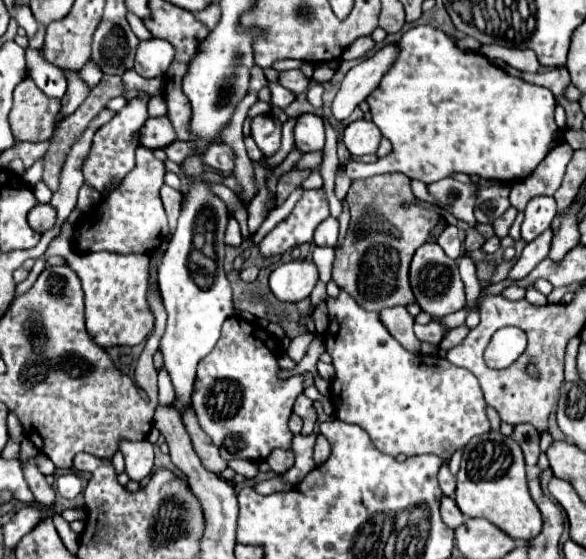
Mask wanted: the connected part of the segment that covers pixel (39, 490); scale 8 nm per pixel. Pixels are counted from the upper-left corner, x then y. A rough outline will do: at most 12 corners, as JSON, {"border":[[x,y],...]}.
{"border":[[35,460],[21,464],[35,502],[55,506],[55,490],[37,470]]}

